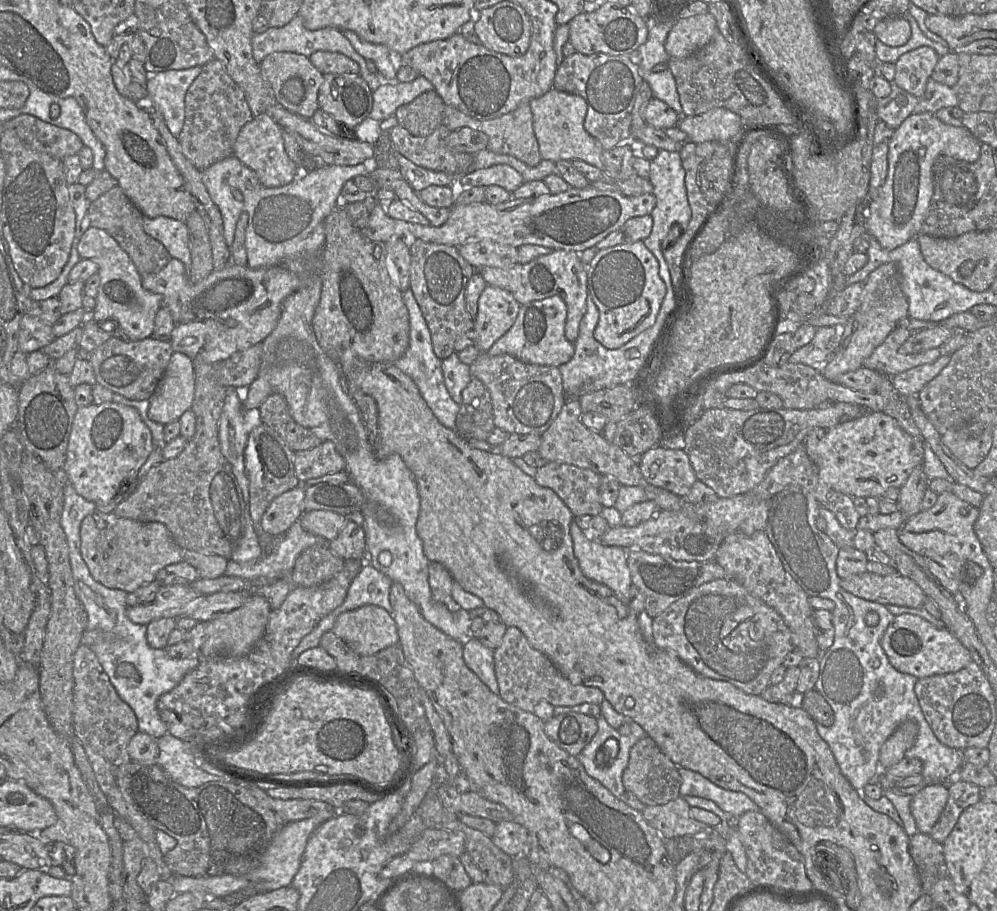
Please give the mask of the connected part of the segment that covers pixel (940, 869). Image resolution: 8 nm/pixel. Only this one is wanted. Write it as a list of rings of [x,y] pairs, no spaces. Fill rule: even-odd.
[[[918,832],[909,839],[909,851],[915,863],[923,893],[930,894],[935,883],[948,876],[943,845],[929,834]]]

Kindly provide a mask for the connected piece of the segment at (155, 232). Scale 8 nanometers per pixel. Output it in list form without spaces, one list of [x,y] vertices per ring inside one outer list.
[[[166,216],[143,217],[143,228],[149,236],[159,241],[165,247],[172,258],[178,259],[184,264],[188,275],[191,255],[186,224]]]

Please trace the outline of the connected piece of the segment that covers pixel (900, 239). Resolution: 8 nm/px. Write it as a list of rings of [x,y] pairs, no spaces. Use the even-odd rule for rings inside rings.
[[[912,113],[894,130],[888,150],[888,173],[884,184],[866,204],[865,232],[876,238],[886,249],[895,249],[920,233],[920,228],[933,195],[932,167],[939,155],[973,163],[981,153],[981,142],[965,127],[955,127],[941,122],[933,113]]]

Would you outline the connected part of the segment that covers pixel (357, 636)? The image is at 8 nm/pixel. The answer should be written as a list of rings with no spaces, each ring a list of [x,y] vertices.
[[[370,604],[340,614],[332,632],[362,656],[376,654],[399,643],[397,625],[392,615]]]

